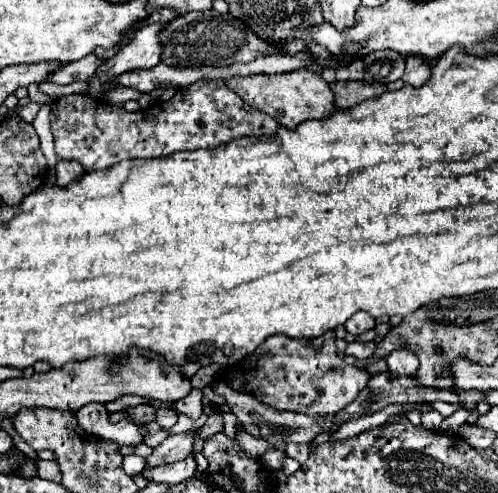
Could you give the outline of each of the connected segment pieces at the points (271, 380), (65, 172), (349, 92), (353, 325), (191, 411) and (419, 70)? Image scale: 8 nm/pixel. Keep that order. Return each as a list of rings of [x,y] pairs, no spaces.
[[[328,331],[316,339],[290,339],[284,335],[272,335],[240,363],[224,369],[222,379],[234,391],[248,393],[276,409],[300,411],[310,417],[332,417],[336,411],[346,407],[360,393],[360,389],[364,389],[370,373],[344,363],[336,349],[336,333]]]
[[[58,161],[56,165],[56,177],[58,177],[58,185],[68,185],[70,181],[78,179],[84,173],[84,167],[78,161]]]
[[[334,81],[330,83],[330,89],[334,93],[334,105],[336,109],[348,109],[356,103],[382,95],[386,91],[380,83],[364,83],[364,81]]]
[[[364,311],[356,313],[354,317],[350,317],[350,319],[344,323],[346,331],[348,331],[348,333],[352,333],[352,335],[362,335],[364,331],[372,329],[374,325],[376,325],[374,317],[372,317],[372,315],[368,315],[368,313],[364,313]]]
[[[192,389],[190,391],[190,395],[186,395],[184,399],[180,399],[180,401],[174,401],[174,403],[170,403],[178,413],[184,413],[184,415],[188,415],[188,417],[192,417],[194,421],[202,415],[202,393],[200,393],[200,389]]]
[[[408,55],[406,57],[406,71],[402,75],[402,81],[412,85],[412,87],[420,87],[426,83],[426,79],[430,77],[430,65],[424,57],[418,55]]]

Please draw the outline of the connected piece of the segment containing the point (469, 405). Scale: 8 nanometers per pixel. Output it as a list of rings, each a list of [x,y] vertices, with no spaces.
[[[458,391],[460,393],[460,403],[466,409],[474,409],[478,401],[482,401],[482,393],[480,391]]]

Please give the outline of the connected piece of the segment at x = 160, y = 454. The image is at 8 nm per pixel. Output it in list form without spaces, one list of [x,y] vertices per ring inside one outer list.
[[[186,431],[180,435],[168,435],[164,443],[160,443],[150,457],[146,457],[146,467],[160,467],[174,463],[178,459],[186,459],[192,455],[194,431]]]

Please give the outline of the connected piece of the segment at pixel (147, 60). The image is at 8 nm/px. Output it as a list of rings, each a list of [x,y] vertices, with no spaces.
[[[148,25],[142,27],[136,37],[132,39],[130,45],[122,47],[112,59],[104,61],[100,65],[100,69],[96,69],[96,77],[106,83],[112,81],[116,77],[120,77],[122,73],[128,73],[132,69],[148,69],[160,63],[160,53],[162,53],[162,45],[158,41],[158,31],[162,29],[162,25]]]

